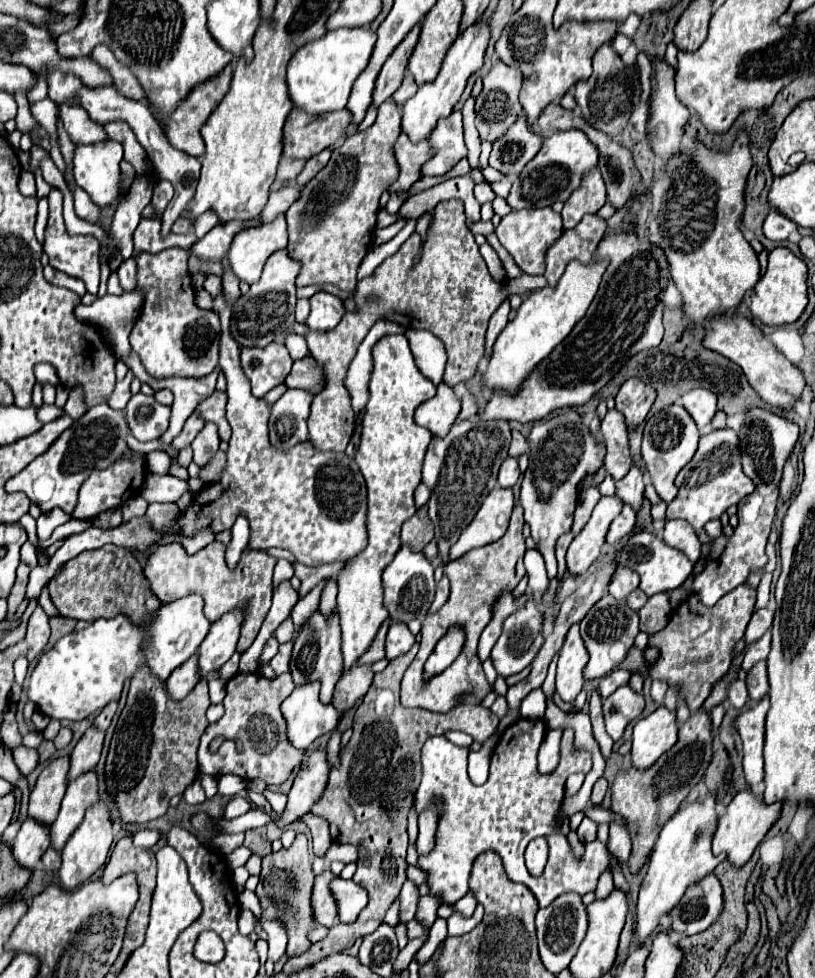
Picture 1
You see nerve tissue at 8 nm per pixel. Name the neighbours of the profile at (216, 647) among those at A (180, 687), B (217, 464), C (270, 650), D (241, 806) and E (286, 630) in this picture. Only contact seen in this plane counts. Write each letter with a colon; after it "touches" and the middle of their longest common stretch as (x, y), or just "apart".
A: touches (198, 664)
B: apart
C: apart
D: apart
E: apart

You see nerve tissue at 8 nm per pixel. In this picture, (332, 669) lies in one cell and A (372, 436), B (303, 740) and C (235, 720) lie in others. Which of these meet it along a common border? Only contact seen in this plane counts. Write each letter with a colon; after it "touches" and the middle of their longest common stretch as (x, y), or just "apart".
A: touches (340, 640)
B: touches (318, 692)
C: touches (291, 678)

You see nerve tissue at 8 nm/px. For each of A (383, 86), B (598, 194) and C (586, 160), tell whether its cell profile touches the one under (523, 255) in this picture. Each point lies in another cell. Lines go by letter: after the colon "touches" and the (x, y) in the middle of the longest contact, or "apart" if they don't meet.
A: apart
B: touches (561, 221)
C: touches (530, 208)

